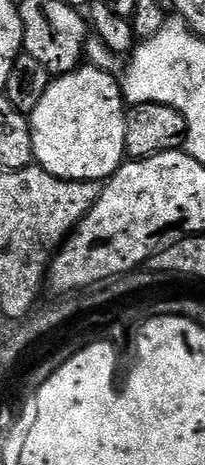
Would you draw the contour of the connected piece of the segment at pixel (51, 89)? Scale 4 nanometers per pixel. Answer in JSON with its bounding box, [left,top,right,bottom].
[30,64,126,182]

